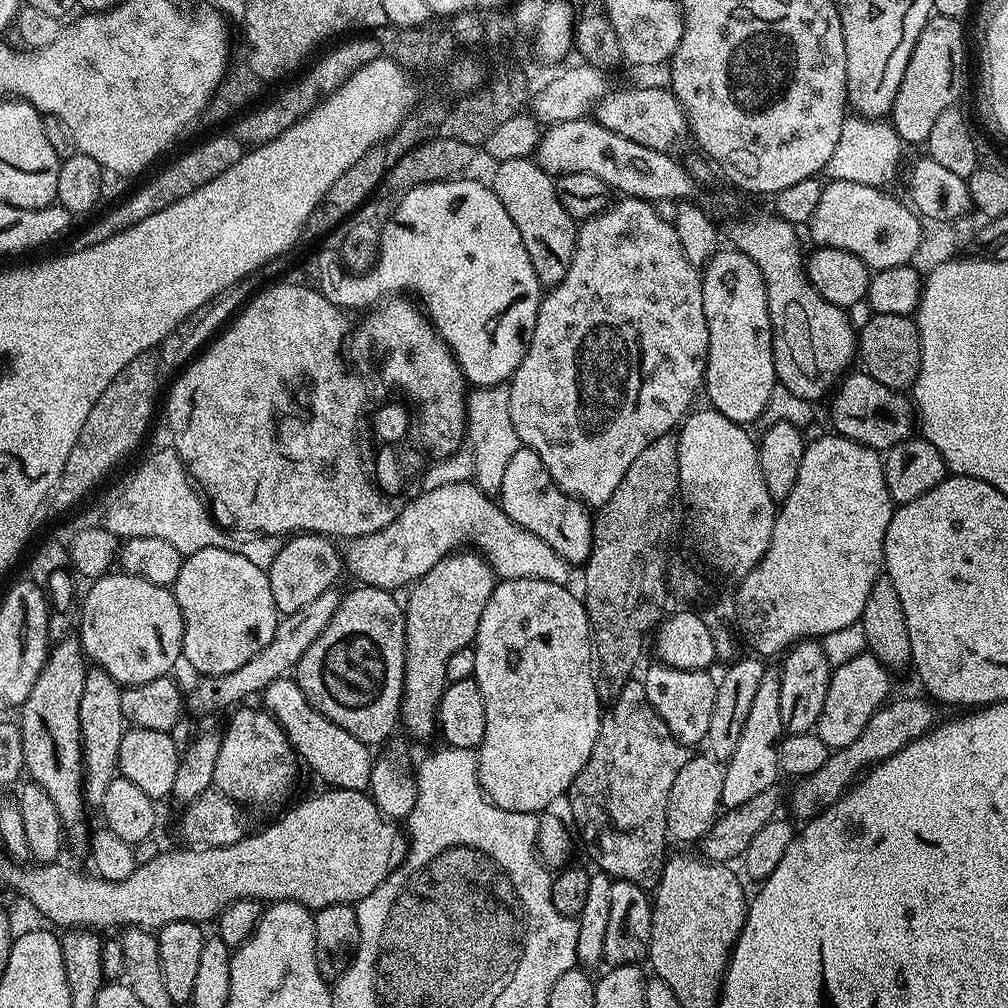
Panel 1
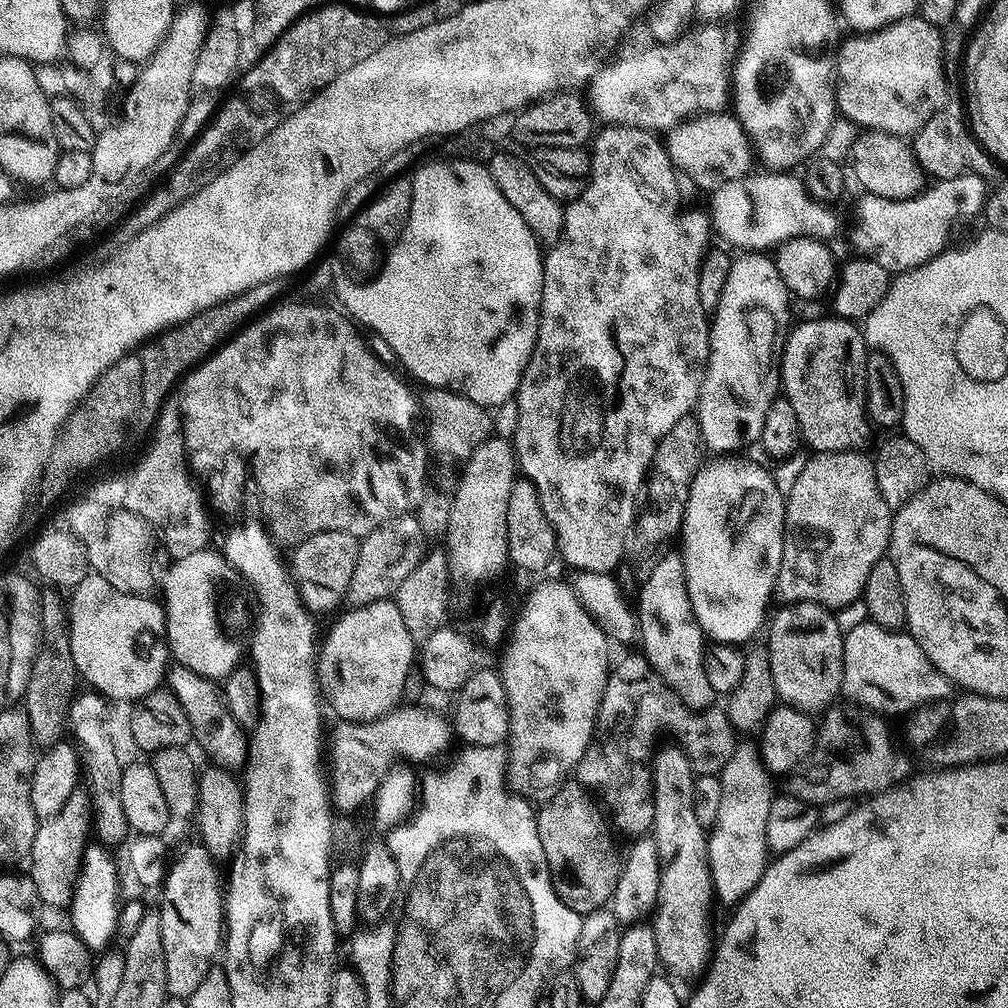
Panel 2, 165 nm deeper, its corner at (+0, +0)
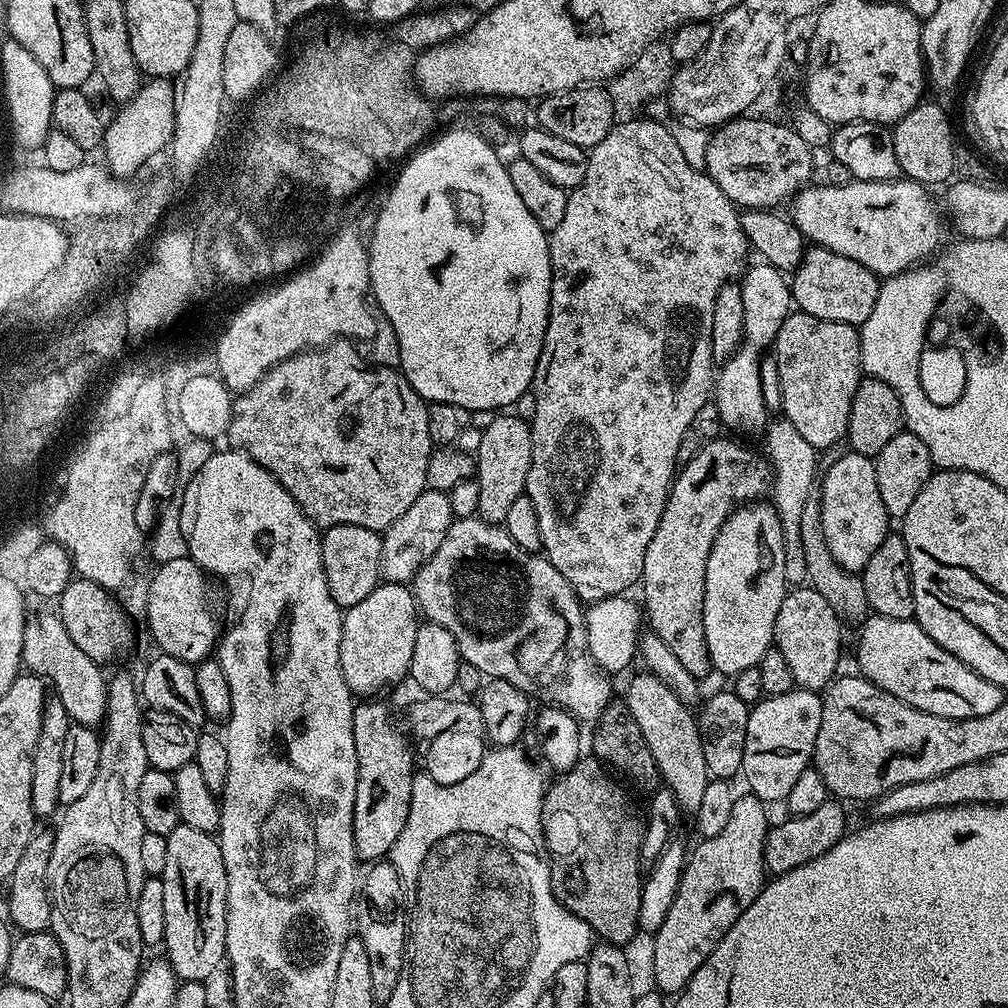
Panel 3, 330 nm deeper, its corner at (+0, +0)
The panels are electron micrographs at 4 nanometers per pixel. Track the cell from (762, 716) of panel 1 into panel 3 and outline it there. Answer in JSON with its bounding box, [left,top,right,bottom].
[651,794,770,994]

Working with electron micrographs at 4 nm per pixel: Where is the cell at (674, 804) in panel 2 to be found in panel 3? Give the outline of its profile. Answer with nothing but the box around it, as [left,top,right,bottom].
[624,670,710,813]

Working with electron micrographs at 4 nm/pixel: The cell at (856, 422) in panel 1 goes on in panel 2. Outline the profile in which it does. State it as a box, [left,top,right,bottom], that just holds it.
[780,318,874,453]

